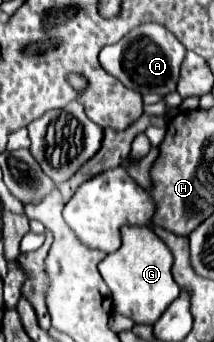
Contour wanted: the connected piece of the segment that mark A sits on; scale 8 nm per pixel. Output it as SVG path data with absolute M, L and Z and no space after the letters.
M150 22L128 32L128 36L124 36L124 40L120 40L118 44L106 46L100 52L100 64L108 74L116 76L126 88L140 94L164 96L176 90L178 72L180 72L184 54L186 54L186 48L172 32L168 32L160 24Z

